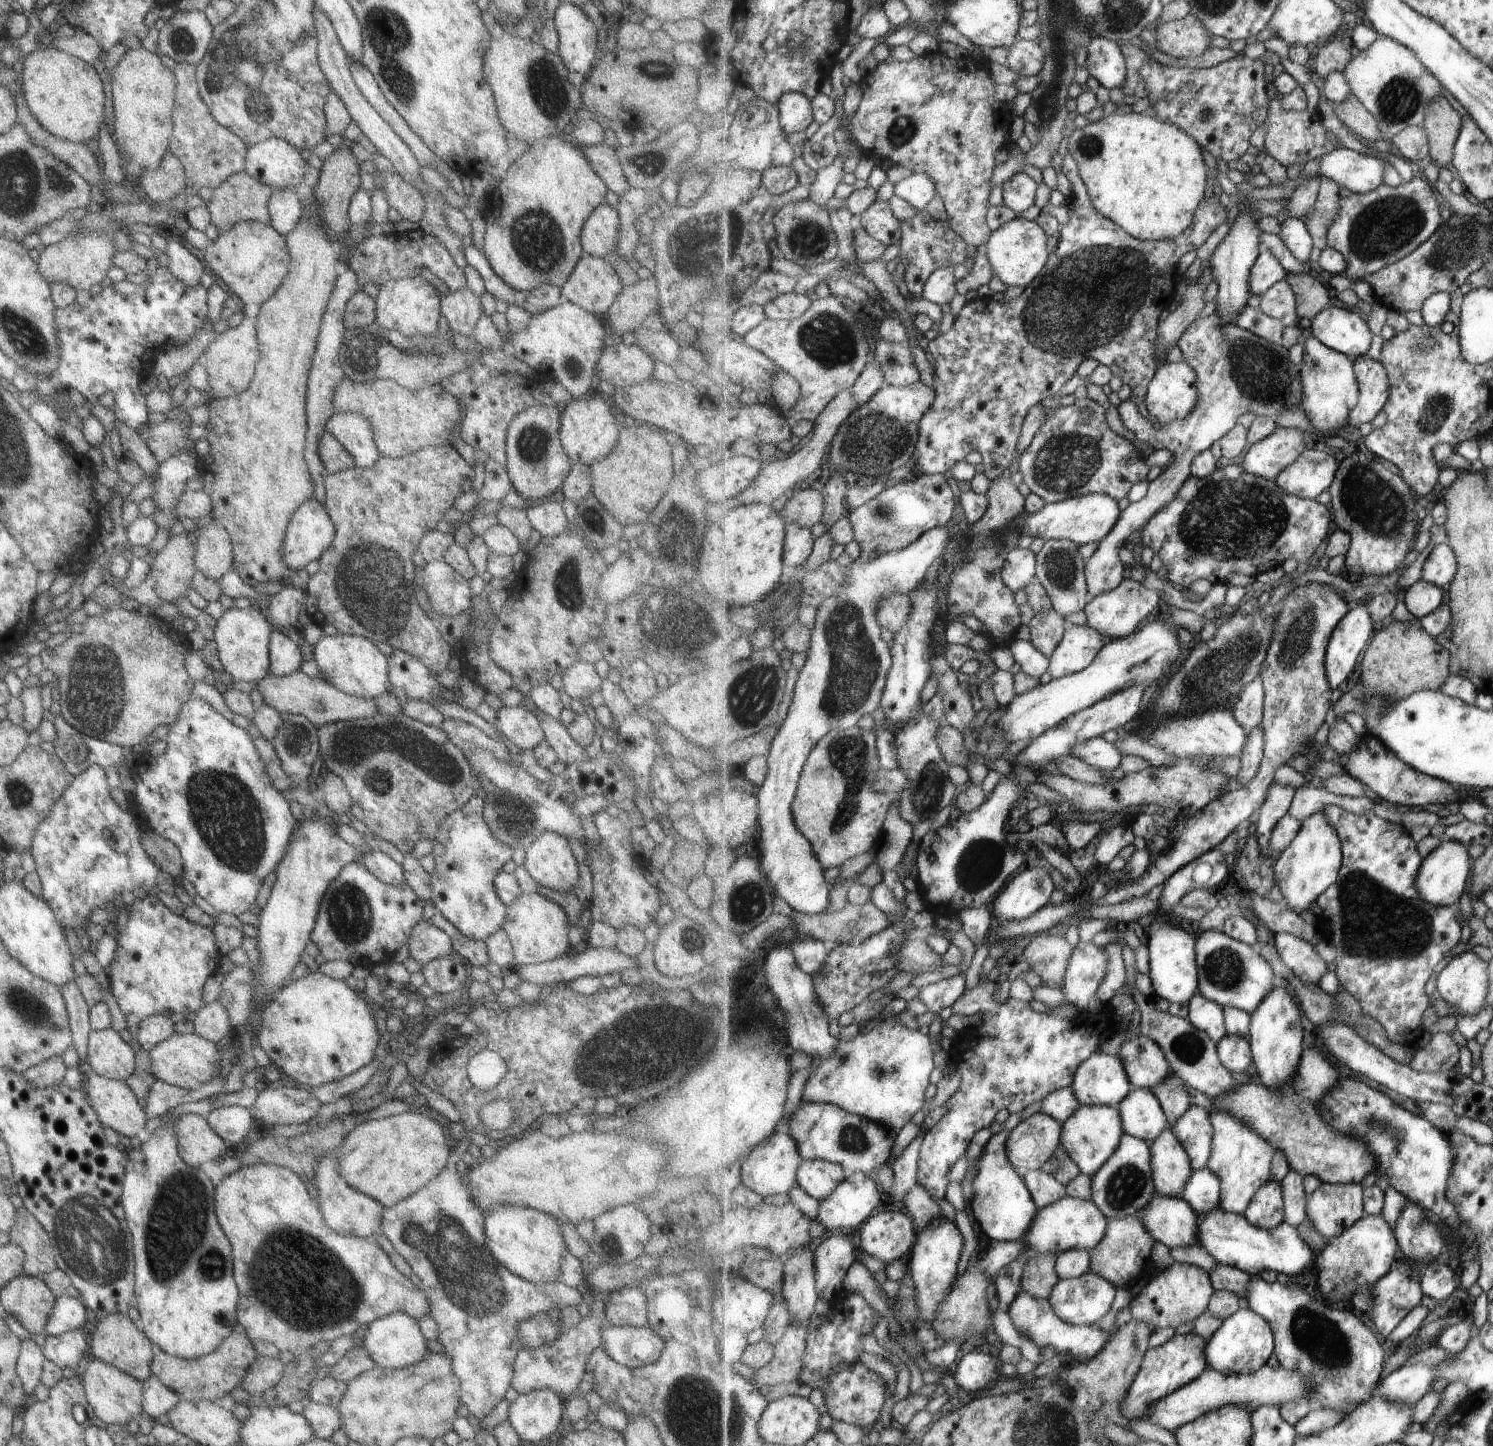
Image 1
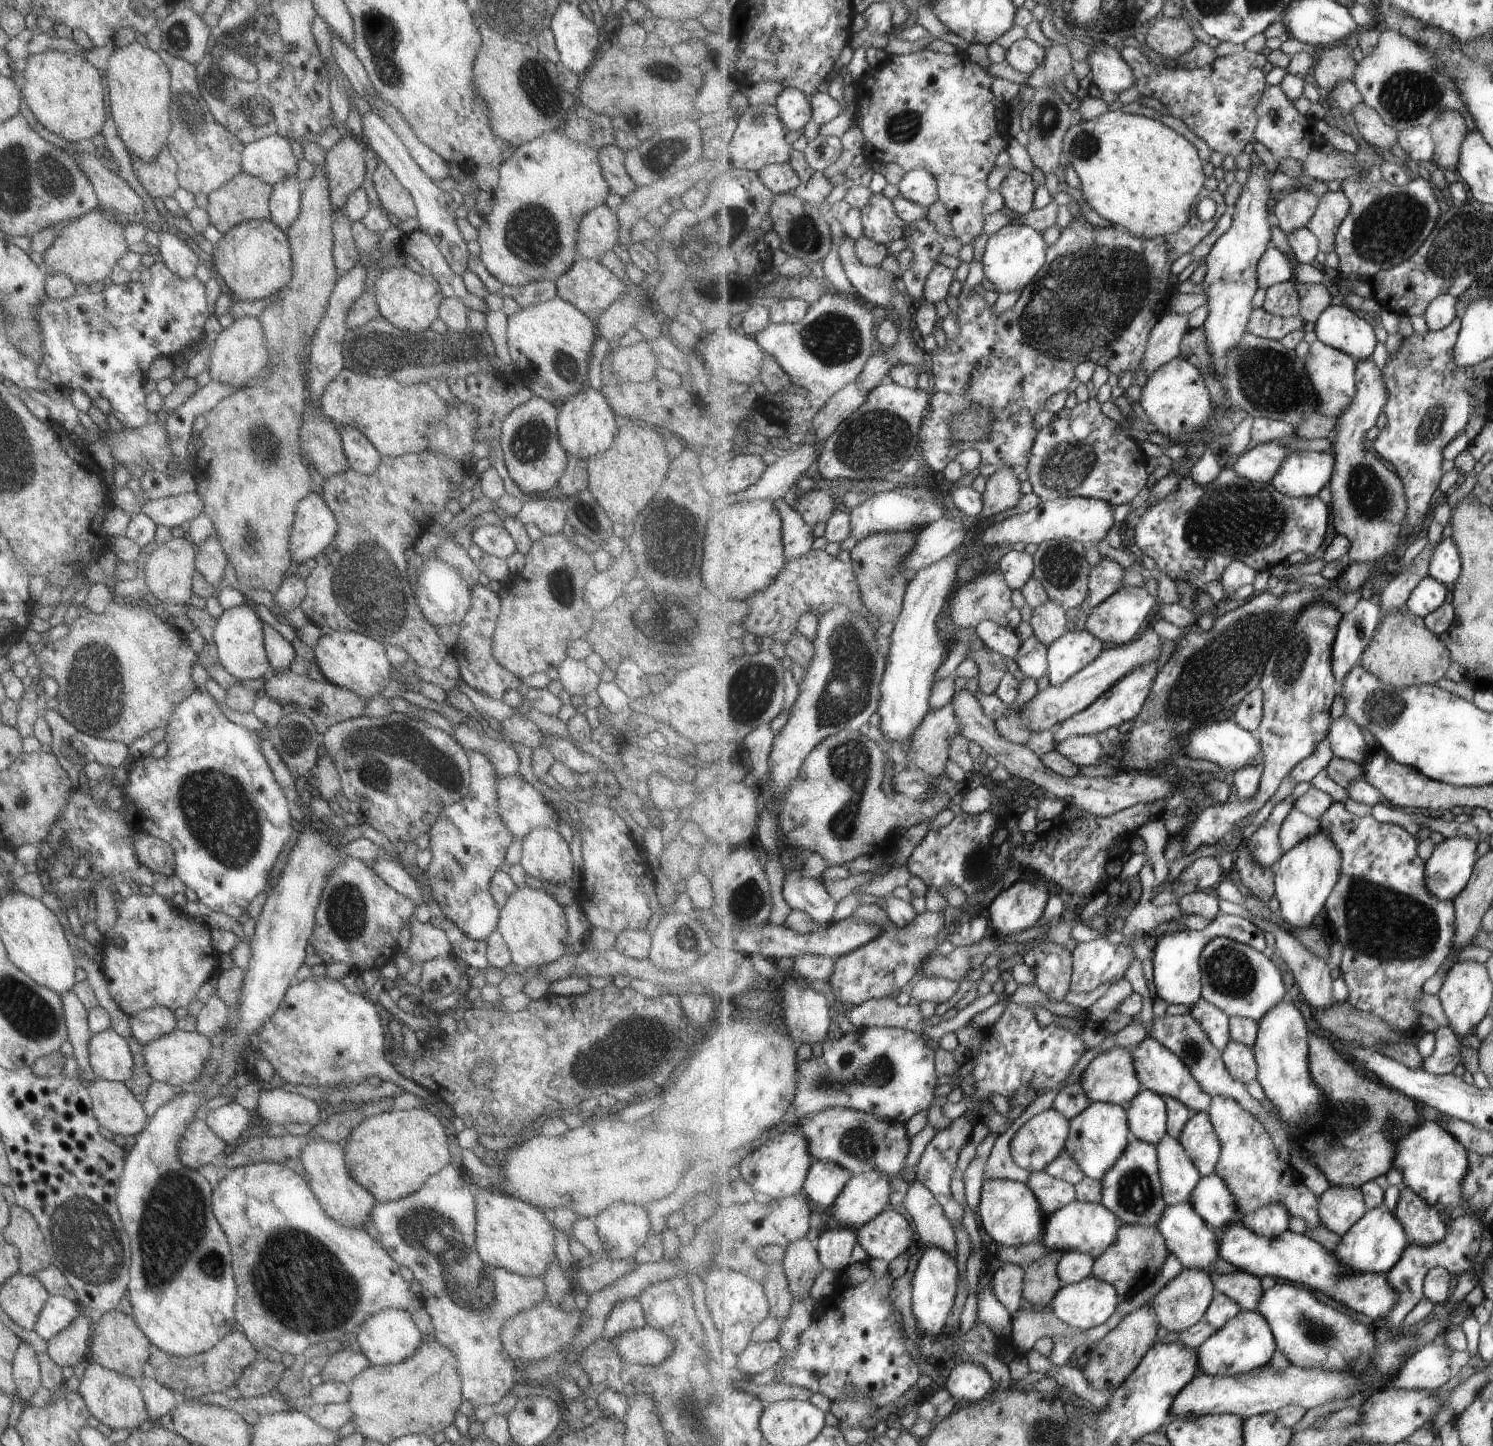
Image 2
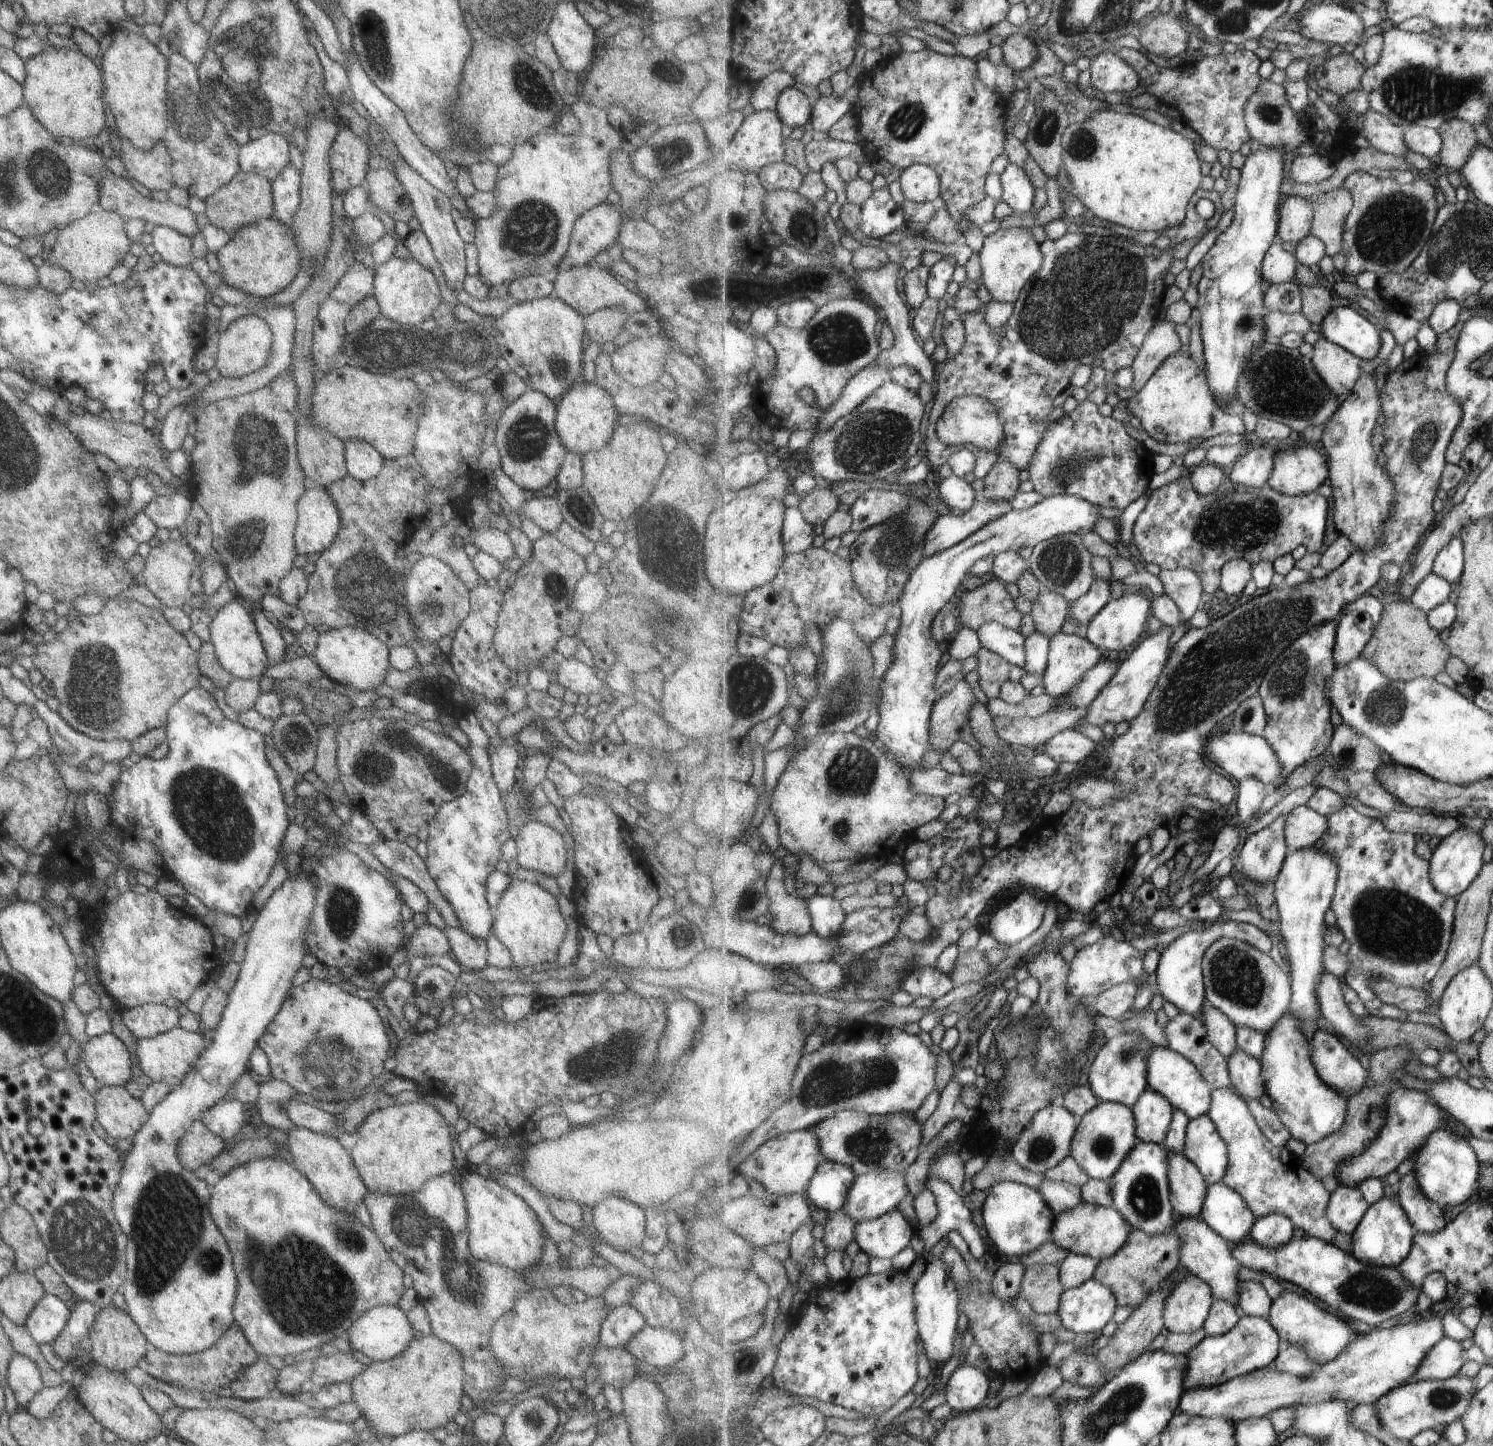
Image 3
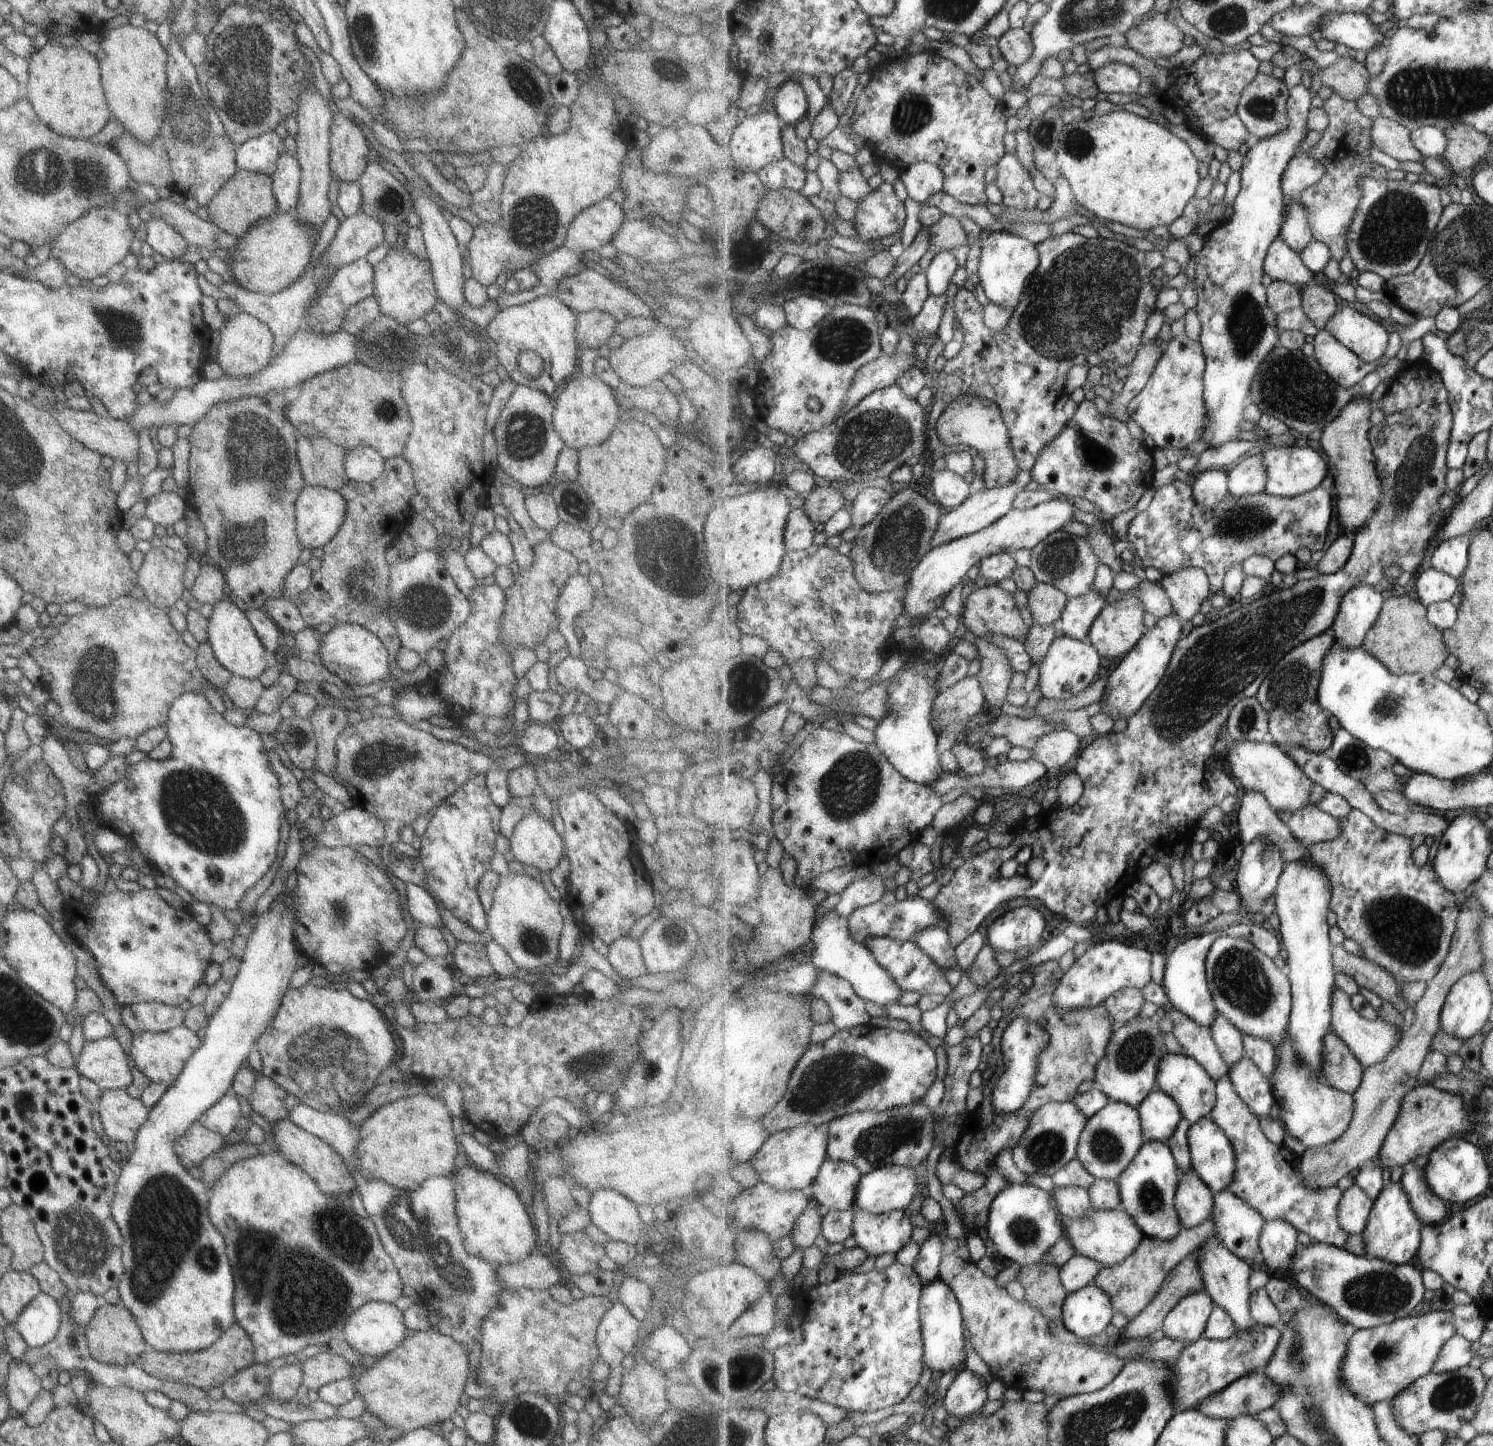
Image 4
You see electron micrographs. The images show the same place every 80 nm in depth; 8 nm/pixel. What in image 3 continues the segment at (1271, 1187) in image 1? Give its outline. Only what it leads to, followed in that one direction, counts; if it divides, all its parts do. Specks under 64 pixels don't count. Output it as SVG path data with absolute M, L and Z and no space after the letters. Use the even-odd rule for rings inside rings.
M1271 1213L1255 1219L1252 1238L1263 1246L1276 1249L1287 1246L1293 1240L1295 1227L1295 1223L1286 1214Z

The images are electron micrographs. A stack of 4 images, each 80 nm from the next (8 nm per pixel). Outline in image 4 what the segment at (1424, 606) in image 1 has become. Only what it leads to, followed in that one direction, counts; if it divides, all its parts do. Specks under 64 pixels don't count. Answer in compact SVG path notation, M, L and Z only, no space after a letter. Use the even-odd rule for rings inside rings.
M1433 567L1423 571L1413 584L1413 592L1426 607L1451 600L1457 590L1459 582L1456 578Z

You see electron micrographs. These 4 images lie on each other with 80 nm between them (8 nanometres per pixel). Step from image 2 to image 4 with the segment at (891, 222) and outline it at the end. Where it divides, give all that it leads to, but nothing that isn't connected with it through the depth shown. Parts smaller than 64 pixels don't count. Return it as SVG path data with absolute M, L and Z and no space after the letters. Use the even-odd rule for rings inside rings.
M882 183L865 200L857 203L857 216L853 223L860 238L875 241L899 232L905 218L905 204L897 198L892 184Z

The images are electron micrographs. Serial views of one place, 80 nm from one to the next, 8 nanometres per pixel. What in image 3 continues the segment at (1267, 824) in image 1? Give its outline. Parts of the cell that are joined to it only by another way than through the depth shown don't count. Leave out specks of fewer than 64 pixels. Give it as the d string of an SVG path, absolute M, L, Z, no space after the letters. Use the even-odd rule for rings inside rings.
M1286 816L1279 817L1264 829L1247 836L1236 859L1236 872L1241 872L1241 875L1263 884L1275 881L1289 853L1284 833L1285 827Z

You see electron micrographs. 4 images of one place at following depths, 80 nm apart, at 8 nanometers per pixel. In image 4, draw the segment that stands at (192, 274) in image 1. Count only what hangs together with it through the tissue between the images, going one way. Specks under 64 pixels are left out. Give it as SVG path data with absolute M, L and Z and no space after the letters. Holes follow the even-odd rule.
M150 217L149 220L145 221L145 228L144 241L151 246L156 258L178 261L189 246L161 219Z

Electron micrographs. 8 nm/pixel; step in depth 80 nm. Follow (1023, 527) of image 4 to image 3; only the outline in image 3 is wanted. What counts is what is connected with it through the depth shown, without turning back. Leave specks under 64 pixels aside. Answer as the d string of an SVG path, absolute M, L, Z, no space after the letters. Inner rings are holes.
M1055 495L1044 498L1039 504L1028 509L1011 509L1007 514L988 522L981 530L975 531L969 538L960 542L957 546L944 550L935 556L923 559L921 564L913 571L910 579L907 581L905 590L898 604L899 624L895 638L894 658L891 666L883 674L880 680L880 701L878 702L878 714L880 716L879 724L875 734L879 737L879 742L883 744L892 754L895 754L897 761L909 766L919 768L917 764L925 758L925 754L932 748L931 720L935 703L939 699L936 689L936 676L938 675L943 650L941 644L935 638L932 631L933 621L941 611L945 611L945 604L951 601L959 588L959 584L965 580L965 576L971 570L971 566L989 556L989 554L1004 553L1007 551L1017 551L1019 548L1031 546L1035 548L1039 543L1045 542L1056 536L1065 533L1075 533L1076 535L1084 532L1091 532L1095 528L1095 522L1099 520L1099 508L1094 502L1076 497L1075 495Z

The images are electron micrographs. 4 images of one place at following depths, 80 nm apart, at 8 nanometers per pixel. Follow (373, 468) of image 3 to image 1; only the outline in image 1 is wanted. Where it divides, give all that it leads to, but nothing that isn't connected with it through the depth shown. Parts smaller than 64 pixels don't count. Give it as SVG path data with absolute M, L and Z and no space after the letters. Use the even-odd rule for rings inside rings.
M332 412L324 430L347 451L355 467L370 467L381 455L372 439L370 424L357 413Z

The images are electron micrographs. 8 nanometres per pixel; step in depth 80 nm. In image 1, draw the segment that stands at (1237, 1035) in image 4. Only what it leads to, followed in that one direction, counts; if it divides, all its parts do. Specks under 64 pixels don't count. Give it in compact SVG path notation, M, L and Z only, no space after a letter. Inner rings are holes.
M1200 992L1188 1002L1188 1019L1218 1043L1227 1033L1224 1008Z

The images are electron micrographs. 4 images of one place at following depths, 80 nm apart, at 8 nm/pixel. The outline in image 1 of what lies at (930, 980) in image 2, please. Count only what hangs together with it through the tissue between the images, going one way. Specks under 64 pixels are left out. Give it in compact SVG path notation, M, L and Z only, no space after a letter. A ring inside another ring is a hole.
M962 972L922 987L917 996L927 1006L927 1010L939 1013L943 1008L952 1007L966 993L965 988L965 975Z

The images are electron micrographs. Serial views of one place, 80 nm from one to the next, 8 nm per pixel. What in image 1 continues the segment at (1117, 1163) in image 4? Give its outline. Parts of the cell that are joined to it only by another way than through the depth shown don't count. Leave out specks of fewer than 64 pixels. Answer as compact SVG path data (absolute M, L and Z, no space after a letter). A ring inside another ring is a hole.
M1107 1105L1079 1107L1064 1123L1061 1146L1081 1169L1081 1173L1095 1177L1101 1167L1115 1154L1124 1138L1124 1122L1119 1108Z

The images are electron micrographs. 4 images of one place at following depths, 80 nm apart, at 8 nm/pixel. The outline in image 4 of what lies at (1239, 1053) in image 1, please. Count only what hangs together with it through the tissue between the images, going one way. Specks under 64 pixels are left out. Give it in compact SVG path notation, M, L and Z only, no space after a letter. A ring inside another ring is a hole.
M1243 1057L1230 1068L1228 1076L1236 1091L1259 1118L1269 1115L1273 1102L1276 1102L1274 1090L1262 1068L1254 1060Z

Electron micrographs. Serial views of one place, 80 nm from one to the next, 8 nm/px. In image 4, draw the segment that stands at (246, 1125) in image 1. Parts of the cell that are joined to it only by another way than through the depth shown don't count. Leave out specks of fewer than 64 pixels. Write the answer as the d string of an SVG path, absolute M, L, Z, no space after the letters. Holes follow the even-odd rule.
M225 1094L206 1111L203 1111L196 1121L208 1131L216 1132L223 1137L235 1128L239 1118L239 1103L235 1097Z

